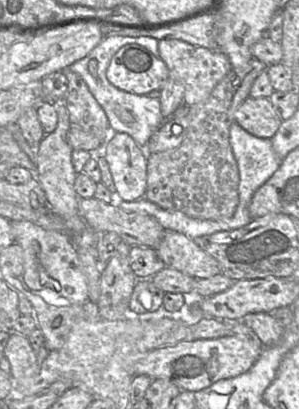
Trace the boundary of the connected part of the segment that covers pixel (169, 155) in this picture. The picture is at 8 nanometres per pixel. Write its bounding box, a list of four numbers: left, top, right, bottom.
[144,57,268,220]

